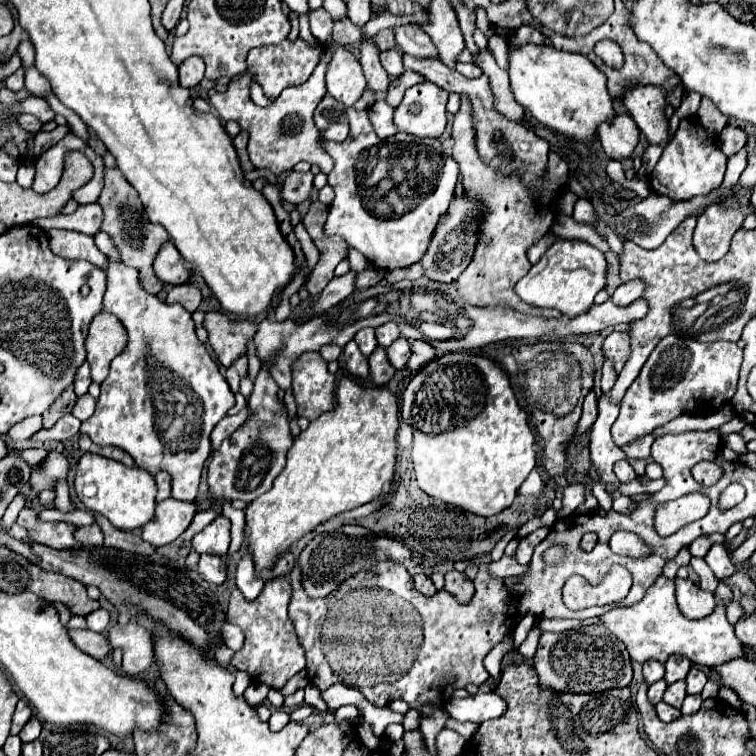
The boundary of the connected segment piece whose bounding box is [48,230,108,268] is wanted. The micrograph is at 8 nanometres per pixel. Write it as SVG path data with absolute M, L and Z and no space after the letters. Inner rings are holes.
M50 230L48 232L50 250L66 260L88 260L98 268L104 268L104 260L108 260L94 244L92 236L84 236L74 230Z

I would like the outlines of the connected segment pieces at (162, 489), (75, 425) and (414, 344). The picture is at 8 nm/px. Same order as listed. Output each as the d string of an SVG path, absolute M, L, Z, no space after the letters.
M158 472L156 476L156 484L158 484L158 494L156 494L156 502L162 502L166 498L170 498L170 476L168 472Z
M72 414L62 416L60 422L56 422L54 428L50 430L40 430L32 440L68 440L80 430L80 420L76 420Z
M410 340L410 360L408 360L408 368L416 372L416 368L420 368L420 364L426 364L428 360L432 360L432 356L436 356L436 350L424 342L424 340Z

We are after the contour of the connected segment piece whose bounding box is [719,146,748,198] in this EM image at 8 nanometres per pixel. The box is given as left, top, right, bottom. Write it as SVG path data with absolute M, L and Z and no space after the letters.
M746 146L740 150L740 152L736 152L734 156L730 156L728 158L728 170L726 170L726 178L724 178L719 191L722 198L728 196L730 189L736 182L738 182L738 178L740 178L740 174L744 172L744 168L746 168Z

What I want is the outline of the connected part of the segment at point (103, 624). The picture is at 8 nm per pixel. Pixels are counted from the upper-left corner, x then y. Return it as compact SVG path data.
M98 608L96 612L92 612L92 614L86 616L86 622L88 622L90 630L104 632L108 628L108 624L110 624L110 612L104 610L104 608Z

